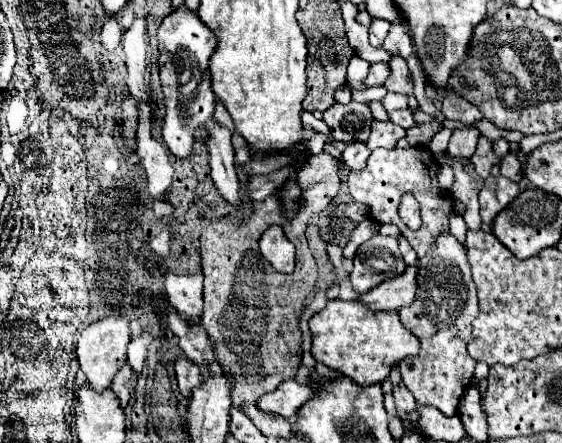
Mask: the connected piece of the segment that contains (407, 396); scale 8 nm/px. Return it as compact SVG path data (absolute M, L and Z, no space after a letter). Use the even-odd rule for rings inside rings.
M398 366L392 368L390 372L390 382L394 386L394 400L396 400L396 410L398 416L406 422L406 418L410 418L410 422L416 422L416 410L414 410L414 396L408 392L408 388L402 384L400 380L400 370Z

